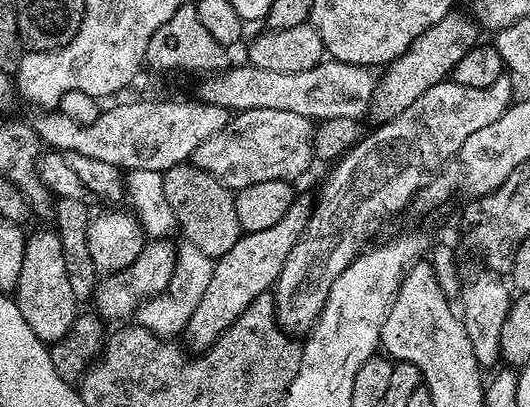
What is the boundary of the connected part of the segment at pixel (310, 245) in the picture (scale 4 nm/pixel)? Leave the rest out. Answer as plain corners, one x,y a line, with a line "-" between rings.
502,74
494,85
489,85
482,89
470,88
467,85
456,84
453,81
445,81
434,85
430,89
426,89
426,93
422,93
422,97
418,97
418,101
414,101
414,105
410,105
410,109
406,109
402,113
398,113
398,117
394,117
389,123
382,123
373,126
372,132
365,134
356,142
345,155
340,156
335,160
332,172
328,175
328,180
324,183
324,188
320,191
320,196
315,196
312,204
312,216
308,219
306,229
302,233
302,237
298,241
298,245
294,245
294,249
290,249
290,257
286,257
286,265
282,265
282,273
278,277
274,288
274,298
276,300
276,321
293,337
307,336
314,324
316,324
317,317
322,313
322,309
326,305
326,297
330,297
330,285
334,285
334,281
338,281
338,273
342,273
342,269
346,269
346,265
350,265
356,259
356,256
361,251
365,250
368,239
368,234
383,221
387,215
392,215
395,211
400,211
403,207
407,208
415,199
416,195
421,191
427,183
432,182
433,173
439,172
441,168
452,162
455,159
458,149
462,145
462,141
466,141
466,137
471,137
473,133
478,133
478,129
482,129
486,125
491,125
493,121
498,121
498,117
502,117
502,113
506,113
506,109
512,106
514,96
512,96
513,80
507,74

